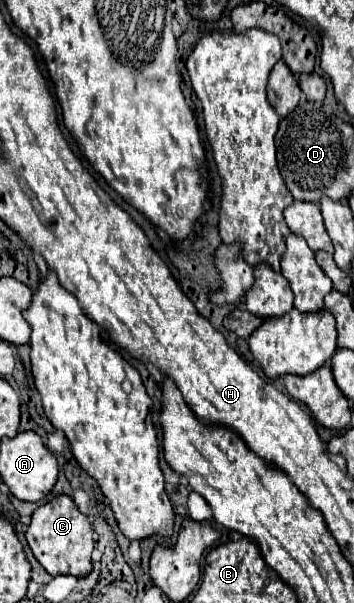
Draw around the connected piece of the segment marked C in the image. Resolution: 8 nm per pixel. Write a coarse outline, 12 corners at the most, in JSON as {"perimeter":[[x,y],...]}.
{"perimeter":[[58,494],[34,510],[26,540],[52,576],[92,570],[94,530]]}

